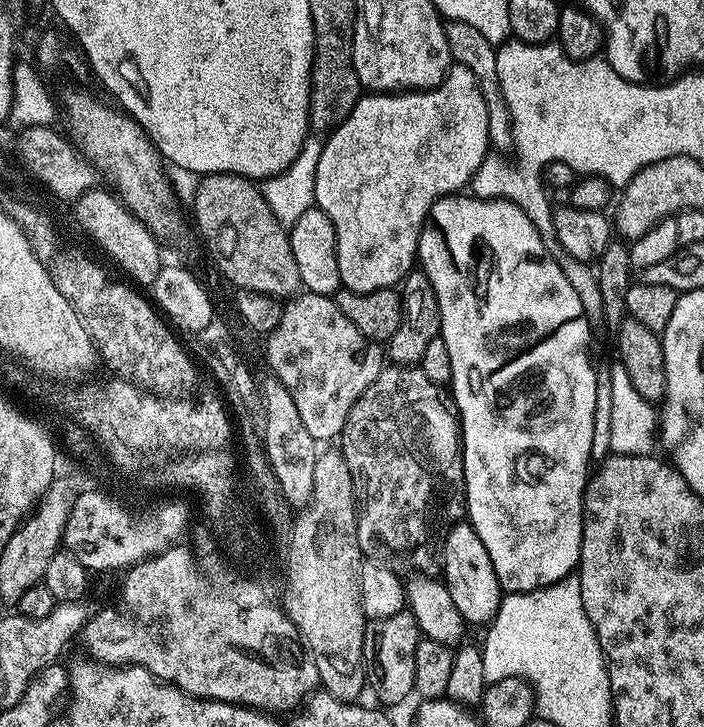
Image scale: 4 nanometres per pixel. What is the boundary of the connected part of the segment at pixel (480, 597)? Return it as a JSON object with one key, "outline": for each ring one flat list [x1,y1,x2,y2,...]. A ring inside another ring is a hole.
{"outline":[[461,522,444,533,442,541,442,579,450,590,450,598,462,614,465,625,487,625,496,616,502,599,498,574,494,574,494,562,482,546,482,538,472,529,471,524]]}

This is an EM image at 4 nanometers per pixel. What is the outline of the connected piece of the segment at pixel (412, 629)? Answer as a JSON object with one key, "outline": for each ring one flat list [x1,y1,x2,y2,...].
{"outline":[[410,611,390,614,390,618,368,620,364,626,364,662,362,671,367,687,381,700,379,703,400,704,414,692,414,654,422,639,420,627]]}

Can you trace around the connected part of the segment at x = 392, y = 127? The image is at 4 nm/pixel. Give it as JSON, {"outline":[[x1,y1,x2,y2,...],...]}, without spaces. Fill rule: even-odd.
{"outline":[[453,63,449,67,444,81,437,88,429,88,423,92,401,92,399,94,364,94,360,101,350,110,350,114,335,128,327,133,324,140,322,158,318,158,318,170,314,182,316,195,315,207,320,208,334,222,334,234,338,246,338,274,341,285,350,292,369,292,383,288,396,288,417,263,416,247,420,237,420,229,425,227,436,200,443,196,451,196,469,187,474,173,482,166,482,162,490,155,488,139,488,115,486,114,486,98,482,96,479,80,473,71,466,66]]}

